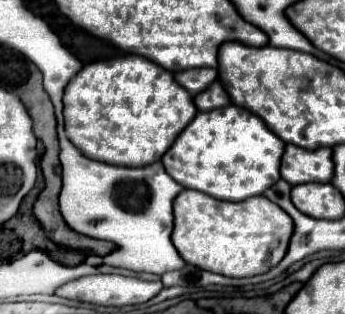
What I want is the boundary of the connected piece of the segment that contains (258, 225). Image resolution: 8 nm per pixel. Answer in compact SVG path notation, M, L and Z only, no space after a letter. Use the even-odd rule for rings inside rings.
M184 189L174 199L174 247L186 263L212 273L226 277L252 277L266 273L268 267L276 267L284 259L292 233L294 223L290 215L264 195L230 203L210 199L210 195L200 191Z

